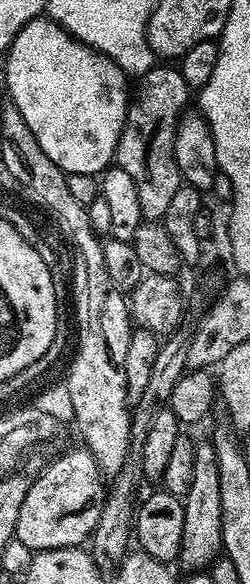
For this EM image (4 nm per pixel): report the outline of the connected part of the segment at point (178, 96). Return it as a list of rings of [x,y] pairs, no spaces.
[[[155,64],[137,78],[138,86],[131,97],[129,94],[122,118],[122,134],[116,143],[117,168],[128,171],[136,182],[143,221],[161,221],[168,211],[170,200],[184,183],[174,154],[174,136],[192,91],[184,83],[184,75],[180,75],[178,68],[170,66],[169,69],[166,65],[169,64]]]

